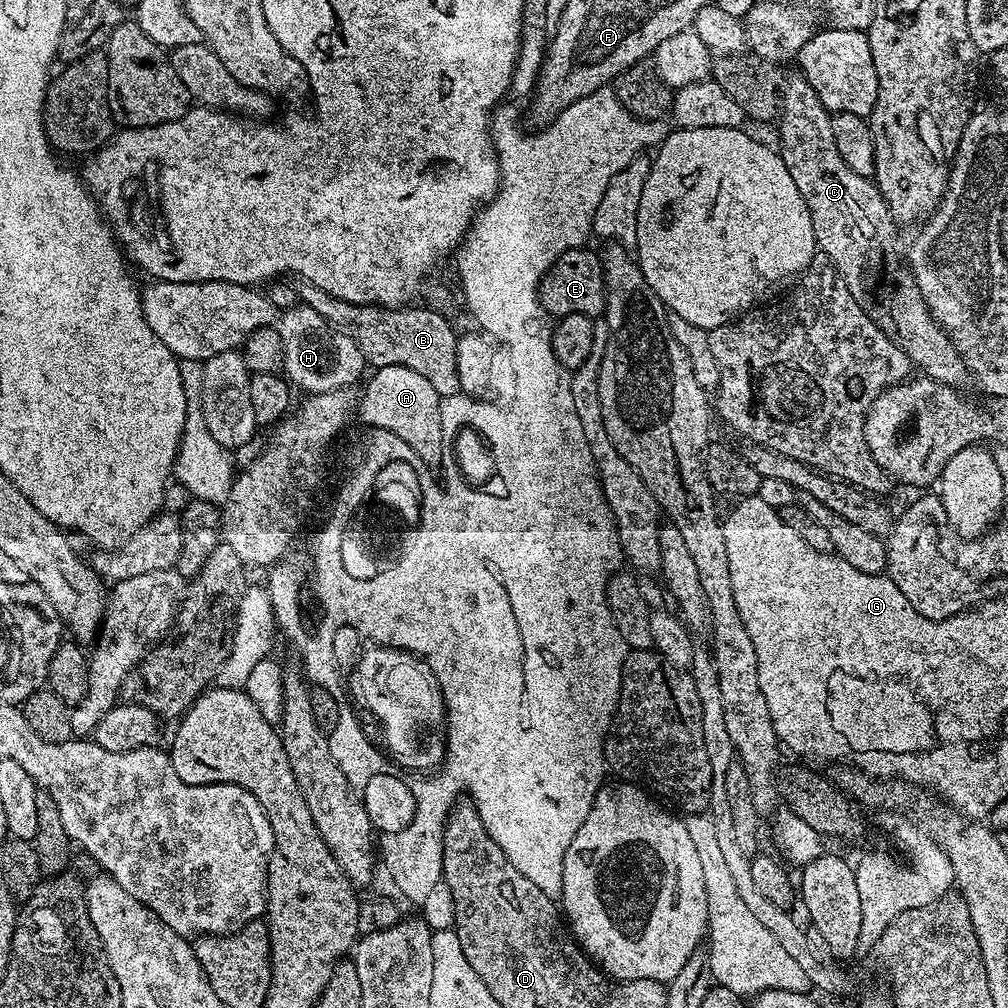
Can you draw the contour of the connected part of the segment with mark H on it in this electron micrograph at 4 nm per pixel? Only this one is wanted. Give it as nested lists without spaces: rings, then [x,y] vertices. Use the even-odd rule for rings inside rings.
[[[158,280],[143,285],[139,300],[153,336],[162,338],[180,360],[203,362],[214,358],[214,354],[235,352],[260,327],[270,327],[282,338],[283,375],[304,394],[348,388],[366,369],[362,350],[353,336],[333,327],[308,307],[279,308],[263,291],[247,284]]]

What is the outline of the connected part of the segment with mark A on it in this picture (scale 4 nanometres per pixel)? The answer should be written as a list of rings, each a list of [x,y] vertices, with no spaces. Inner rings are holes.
[[[386,366],[372,372],[364,394],[359,397],[357,417],[370,428],[391,431],[412,450],[419,460],[437,469],[442,460],[443,399],[421,374],[404,366]]]

